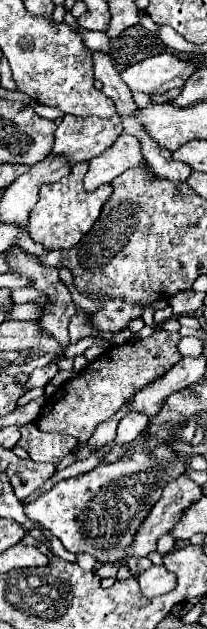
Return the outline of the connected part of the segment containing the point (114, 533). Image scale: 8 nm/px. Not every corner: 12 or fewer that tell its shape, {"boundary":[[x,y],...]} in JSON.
{"boundary":[[167,446],[101,464],[23,502],[73,554],[125,558],[163,484]]}

